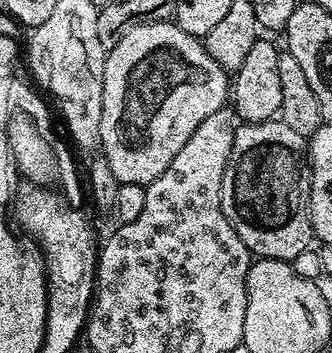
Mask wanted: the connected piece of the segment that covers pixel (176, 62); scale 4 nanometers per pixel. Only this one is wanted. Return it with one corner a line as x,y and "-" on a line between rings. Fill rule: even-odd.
171,19
133,27
117,47
107,50
99,140
102,156
106,157
120,185
137,183
146,187
173,163
177,151
181,151
189,135
201,127
202,121
209,119
213,111
224,108
228,101
228,72
213,60
200,38
181,31

